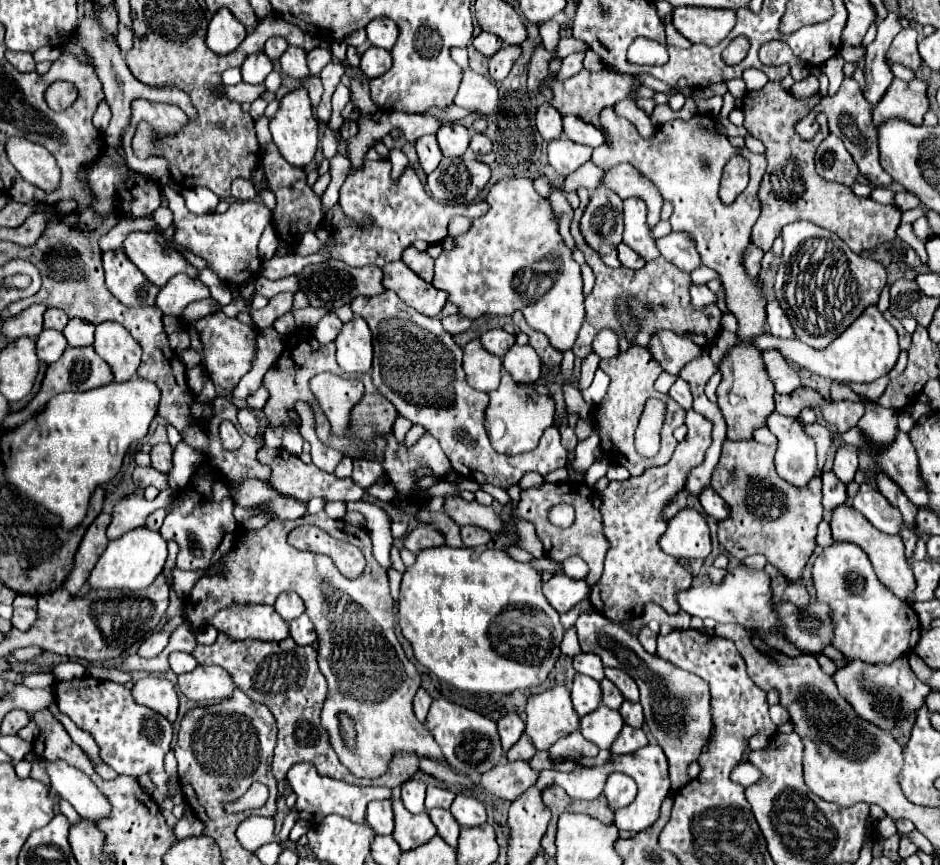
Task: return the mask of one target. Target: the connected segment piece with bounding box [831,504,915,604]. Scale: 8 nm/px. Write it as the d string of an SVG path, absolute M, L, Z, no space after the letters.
M845 504L833 510L833 518L831 518L831 530L833 530L833 538L837 542L851 542L857 544L871 560L877 578L891 588L891 592L909 604L909 596L915 590L915 578L913 578L913 570L911 564L905 558L905 546L903 540L899 536L889 536L879 532L877 528L871 528L871 524L867 524L867 520L863 520L863 516L859 516L859 512L855 512L855 508L847 508Z

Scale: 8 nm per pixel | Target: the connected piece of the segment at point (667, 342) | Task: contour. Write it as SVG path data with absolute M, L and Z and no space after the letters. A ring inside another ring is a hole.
M663 330L657 336L653 336L649 350L655 356L655 360L659 360L663 370L669 374L679 374L683 366L687 366L691 360L703 354L703 348L699 348L695 342L677 336L669 330Z

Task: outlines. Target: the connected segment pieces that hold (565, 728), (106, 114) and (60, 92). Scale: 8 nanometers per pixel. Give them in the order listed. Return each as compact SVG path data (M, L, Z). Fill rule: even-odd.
M555 686L527 702L525 734L537 750L549 750L559 738L579 728L579 716L571 704L571 692Z
M104 99L99 103L92 118L93 125L95 126L95 128L97 128L97 130L99 130L99 132L104 132L109 125L111 116L112 114L109 105Z
M55 82L47 88L47 104L51 110L55 112L63 112L65 108L69 108L77 98L77 90L73 88L71 82Z

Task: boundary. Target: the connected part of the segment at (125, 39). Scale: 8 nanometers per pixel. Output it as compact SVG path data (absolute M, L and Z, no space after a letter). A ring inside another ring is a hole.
M119 24L119 36L117 36L117 44L121 48L123 54L127 54L131 50L131 44L133 44L133 32L127 30L123 24Z

